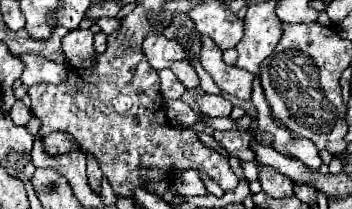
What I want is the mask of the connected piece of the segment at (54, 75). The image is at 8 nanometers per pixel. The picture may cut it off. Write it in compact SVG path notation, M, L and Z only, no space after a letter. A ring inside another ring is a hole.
M20 55L20 57L26 63L26 69L20 79L28 87L36 83L64 83L68 75L66 63L54 63L40 55Z

